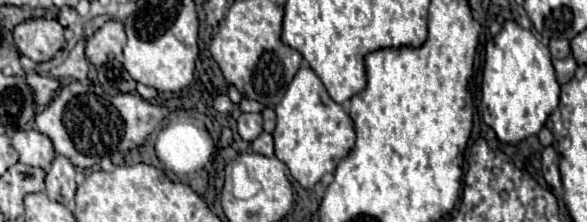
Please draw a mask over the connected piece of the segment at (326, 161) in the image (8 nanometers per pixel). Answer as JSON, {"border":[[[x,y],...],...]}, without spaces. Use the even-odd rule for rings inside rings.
{"border":[[[301,67],[291,81],[283,101],[275,107],[277,111],[277,127],[273,131],[275,139],[275,157],[281,159],[291,177],[303,187],[313,189],[325,173],[333,173],[335,167],[351,149],[355,147],[355,131],[351,117],[337,105],[321,79],[309,69]]]}

